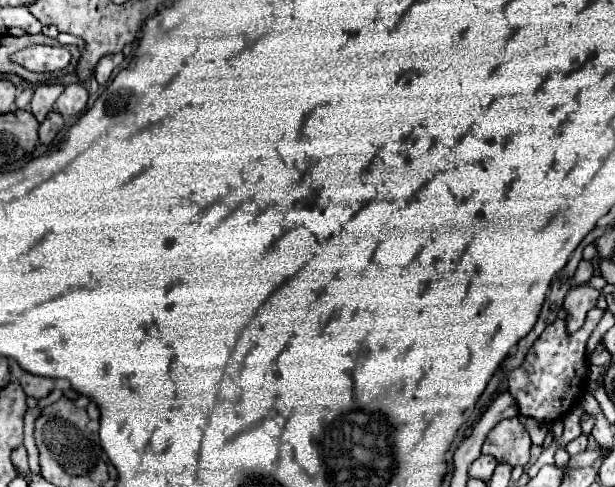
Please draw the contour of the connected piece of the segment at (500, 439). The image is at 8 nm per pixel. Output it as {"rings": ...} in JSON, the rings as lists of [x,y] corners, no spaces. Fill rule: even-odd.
{"rings":[[[504,419],[488,433],[482,453],[512,467],[526,465],[530,459],[530,443],[530,435],[518,419]]]}

